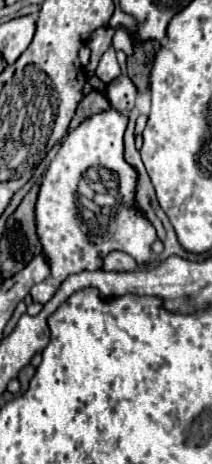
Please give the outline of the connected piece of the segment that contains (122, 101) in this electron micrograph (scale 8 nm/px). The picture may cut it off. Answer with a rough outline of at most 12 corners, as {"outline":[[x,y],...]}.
{"outline":[[128,75],[106,87],[106,99],[118,111],[132,111],[138,95]]}

